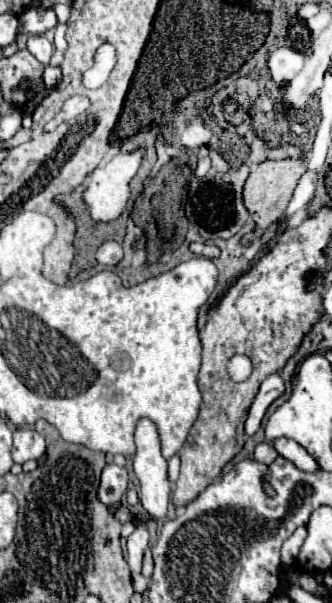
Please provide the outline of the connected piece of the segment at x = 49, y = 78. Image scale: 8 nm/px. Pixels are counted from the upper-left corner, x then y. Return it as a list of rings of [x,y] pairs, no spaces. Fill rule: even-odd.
[[[46,66],[46,70],[44,70],[44,84],[46,84],[46,88],[54,88],[54,86],[58,86],[60,78],[62,78],[62,72],[60,72],[60,68]]]

